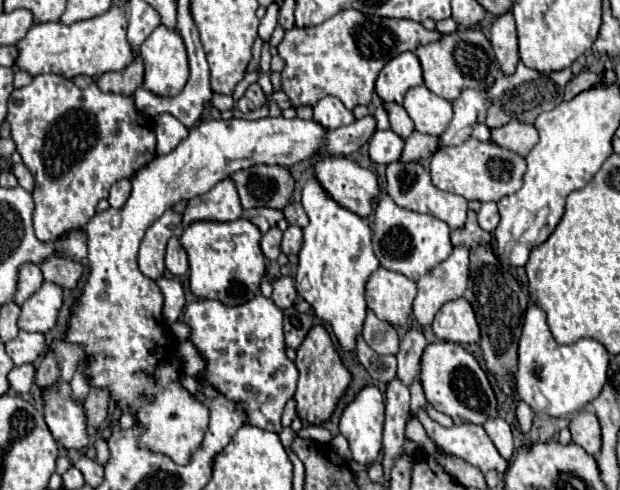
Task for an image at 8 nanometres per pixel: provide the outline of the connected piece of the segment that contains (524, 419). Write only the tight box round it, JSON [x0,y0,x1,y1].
[514,398,532,436]

